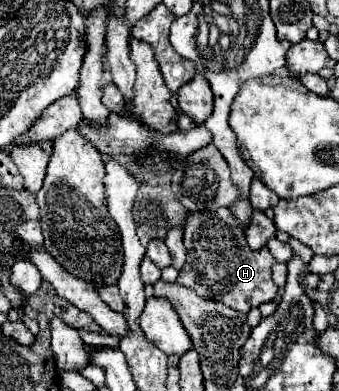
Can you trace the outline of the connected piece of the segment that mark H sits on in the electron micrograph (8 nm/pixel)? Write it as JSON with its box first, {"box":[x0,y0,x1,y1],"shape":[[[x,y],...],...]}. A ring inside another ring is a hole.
{"box":[177,208,279,314],"shape":[[[229,208],[189,214],[185,222],[185,250],[187,262],[177,276],[177,282],[195,290],[199,296],[223,302],[225,306],[243,314],[277,298],[279,288],[271,280],[271,266],[275,258],[267,246],[257,252],[249,250],[245,236],[241,234]]]}

